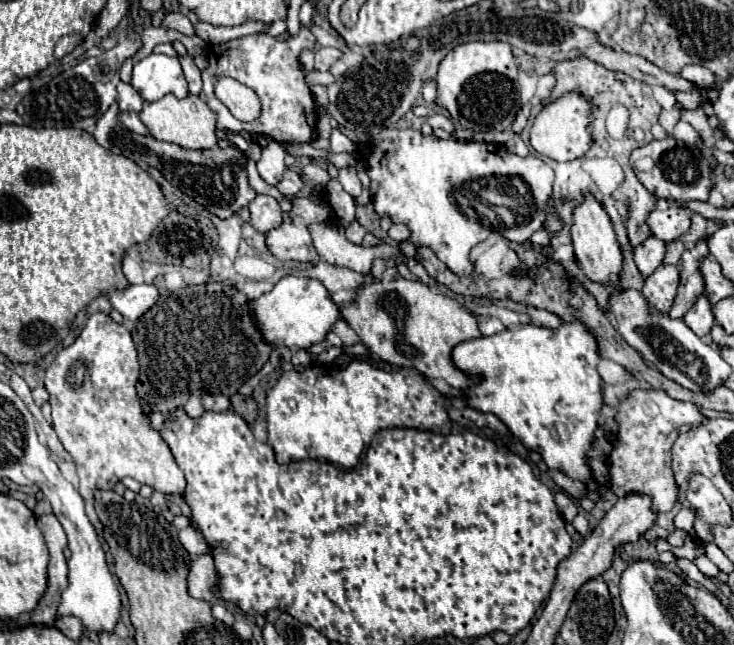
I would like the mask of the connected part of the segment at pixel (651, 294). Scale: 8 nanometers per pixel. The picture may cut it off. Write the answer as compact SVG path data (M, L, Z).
M660 265L642 287L642 295L648 299L648 305L666 313L672 307L672 299L678 287L678 269L676 265Z

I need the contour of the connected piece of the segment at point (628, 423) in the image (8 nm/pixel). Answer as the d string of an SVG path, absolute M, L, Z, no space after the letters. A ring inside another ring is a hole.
M634 389L616 407L618 435L614 449L608 457L608 473L612 491L618 497L632 493L648 495L652 499L652 511L670 511L676 503L676 481L672 475L672 445L680 433L680 427L696 427L704 421L694 403L684 403L668 397L658 389Z

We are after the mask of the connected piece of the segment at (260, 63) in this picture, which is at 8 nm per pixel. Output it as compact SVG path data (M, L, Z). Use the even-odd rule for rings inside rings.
M302 27L300 33L290 39L276 39L266 33L260 33L260 35L234 39L222 45L210 45L206 49L208 67L202 71L204 87L202 87L200 99L208 103L208 107L216 113L218 131L230 131L230 133L246 131L246 133L256 133L256 135L268 135L280 143L288 143L288 141L310 143L316 131L318 113L316 113L316 101L304 81L304 73L300 67L300 53L304 49L314 49L314 43L316 39L312 31ZM220 75L232 77L240 81L242 85L250 87L252 91L256 91L262 105L262 113L256 121L242 123L234 119L232 113L220 101L216 101L216 97L212 95L212 87ZM308 111L310 111L310 119L308 119Z

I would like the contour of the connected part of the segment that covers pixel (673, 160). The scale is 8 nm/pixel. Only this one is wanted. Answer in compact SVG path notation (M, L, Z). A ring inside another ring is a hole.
M672 137L662 139L662 141L652 141L652 143L644 145L644 147L638 147L636 151L632 151L630 165L632 165L638 181L654 197L660 197L660 199L672 199L676 203L692 201L692 199L706 201L708 199L708 193L712 189L710 165L702 157L700 149L698 147L690 149L688 145L678 143Z

